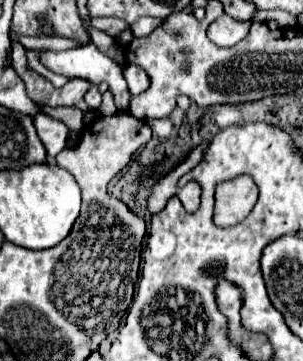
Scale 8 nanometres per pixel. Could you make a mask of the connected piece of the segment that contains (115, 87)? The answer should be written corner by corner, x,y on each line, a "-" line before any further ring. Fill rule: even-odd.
93,42
89,44
83,44
79,48
71,48
71,50
63,50
63,52
49,52
49,50
43,50
39,52
39,60
45,68
51,68
51,72
55,74
63,74
67,78
85,78
93,84
99,84
99,82
107,82
109,84
109,90
115,98
115,105
118,111
128,111
129,100
131,100
131,94
129,93
127,82
123,78
123,72
121,72
121,66
117,62
113,62
111,58
107,58
105,54
101,54
97,50
97,46

